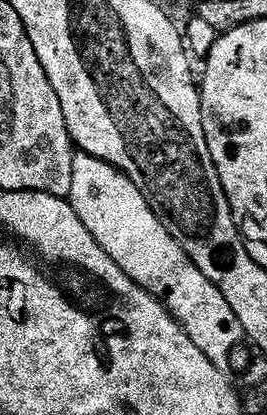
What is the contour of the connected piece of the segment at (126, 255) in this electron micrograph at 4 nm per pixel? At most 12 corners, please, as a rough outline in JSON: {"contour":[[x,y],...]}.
{"contour":[[76,154],[71,208],[97,245],[230,372],[245,336],[152,200]]}

